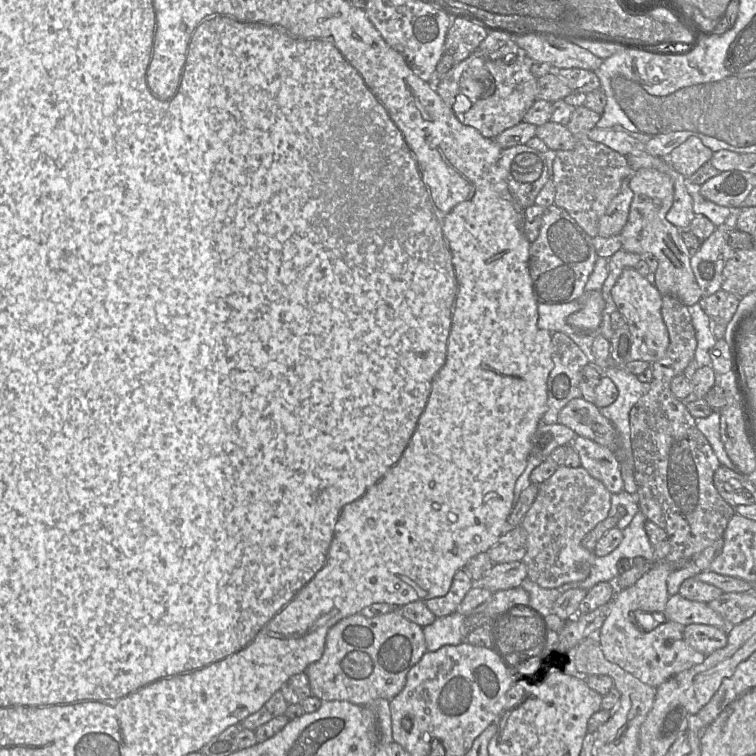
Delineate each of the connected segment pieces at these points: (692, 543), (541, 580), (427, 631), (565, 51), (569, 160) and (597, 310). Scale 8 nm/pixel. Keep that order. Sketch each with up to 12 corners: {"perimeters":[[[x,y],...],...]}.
{"perimeters":[[[688,307],[630,411],[639,510],[684,567],[734,515],[710,443],[670,389],[694,359]],[[582,466],[539,484],[521,523],[528,579],[583,581],[611,495]],[[454,612],[423,627],[426,649],[464,642],[465,616]],[[553,34],[511,36],[533,61],[596,71],[603,59]],[[577,107],[575,148],[557,151],[554,205],[592,238],[633,173],[589,139],[600,114]],[[601,290],[585,293],[567,323],[580,333],[596,331],[605,301]]]}

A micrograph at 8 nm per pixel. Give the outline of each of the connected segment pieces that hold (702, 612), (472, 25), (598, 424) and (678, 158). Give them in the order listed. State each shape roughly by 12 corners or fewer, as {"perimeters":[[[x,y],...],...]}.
{"perimeters":[[[669,597],[664,617],[682,627],[732,627],[708,603]],[[452,18],[444,54],[454,65],[467,59],[488,31],[465,18]],[[572,399],[558,423],[615,453],[618,433],[594,403]],[[691,136],[668,160],[689,178],[710,161],[713,153]]]}

